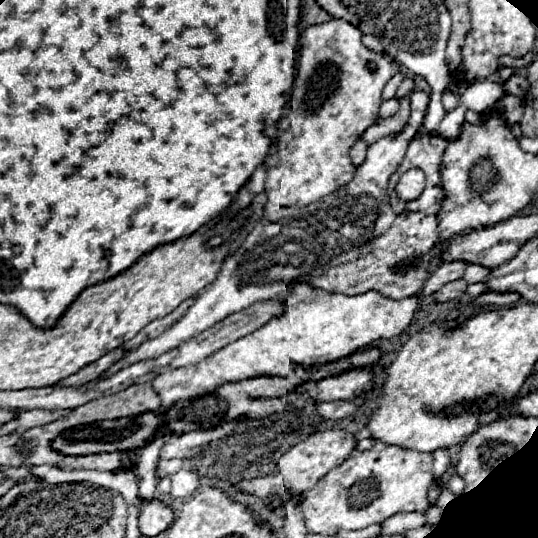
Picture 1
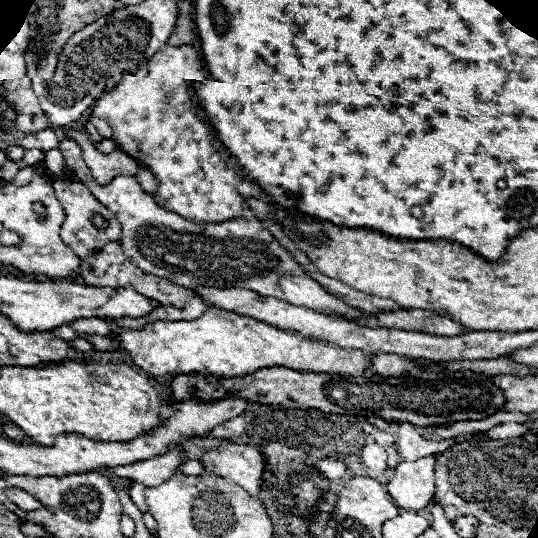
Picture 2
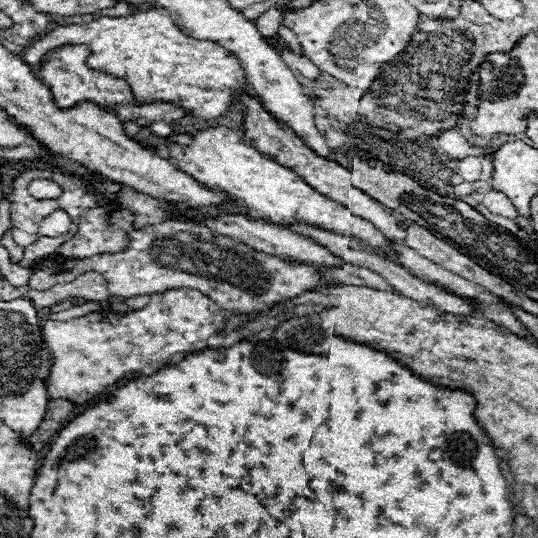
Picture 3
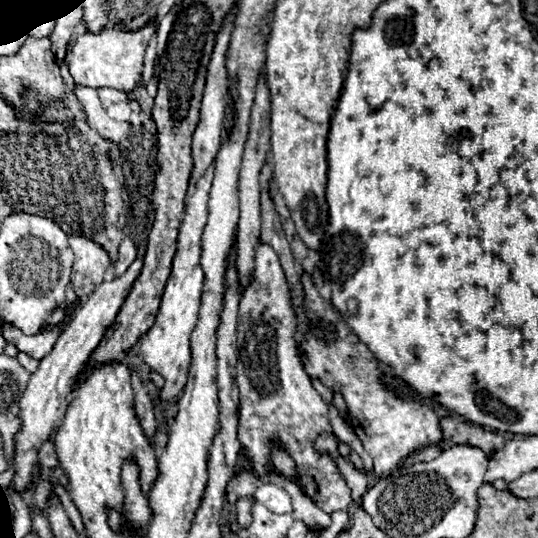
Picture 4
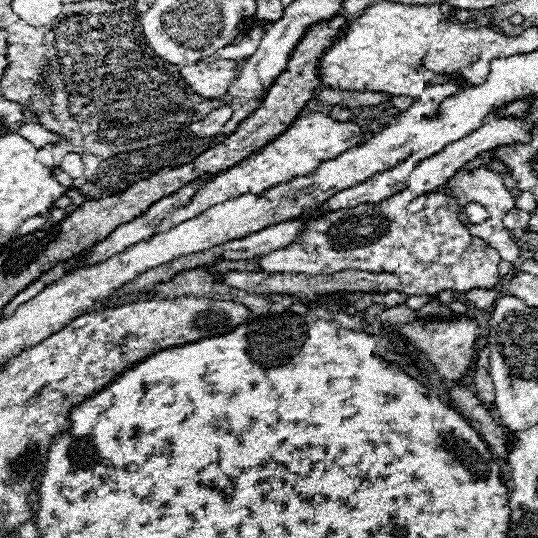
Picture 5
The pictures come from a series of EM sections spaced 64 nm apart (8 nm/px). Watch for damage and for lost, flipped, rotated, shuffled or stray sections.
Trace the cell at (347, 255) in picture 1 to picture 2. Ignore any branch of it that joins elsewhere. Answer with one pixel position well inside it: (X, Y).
(240, 254)

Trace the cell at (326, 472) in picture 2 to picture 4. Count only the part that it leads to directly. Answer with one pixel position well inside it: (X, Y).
(108, 126)

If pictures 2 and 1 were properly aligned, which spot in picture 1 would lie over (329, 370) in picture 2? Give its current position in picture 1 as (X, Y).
(217, 382)

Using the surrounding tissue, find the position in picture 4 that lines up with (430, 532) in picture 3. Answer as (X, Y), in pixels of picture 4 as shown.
(483, 34)

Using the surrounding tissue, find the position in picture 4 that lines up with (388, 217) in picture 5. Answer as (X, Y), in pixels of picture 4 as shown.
(259, 395)

